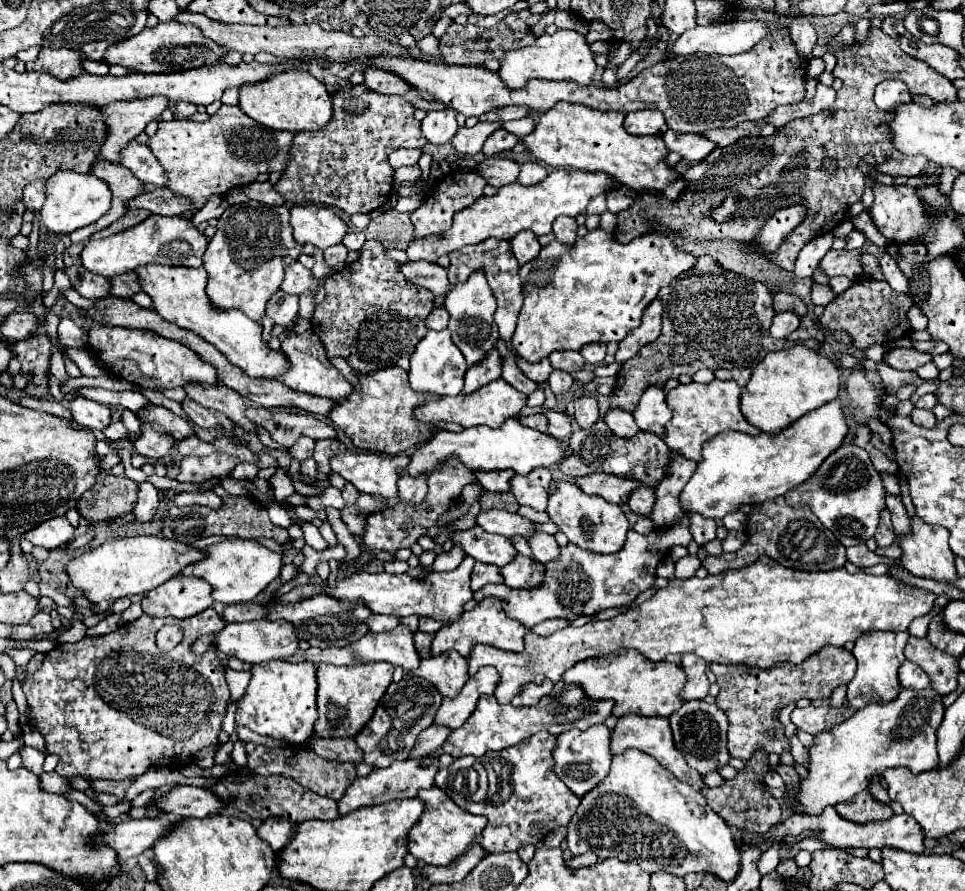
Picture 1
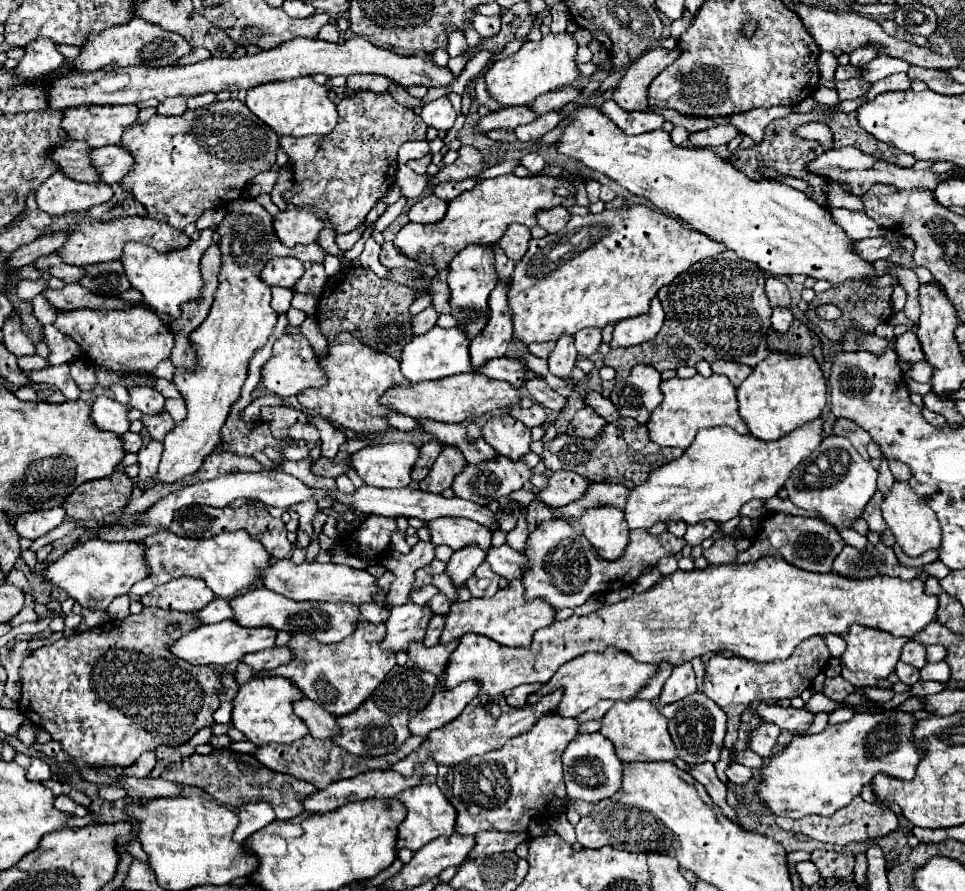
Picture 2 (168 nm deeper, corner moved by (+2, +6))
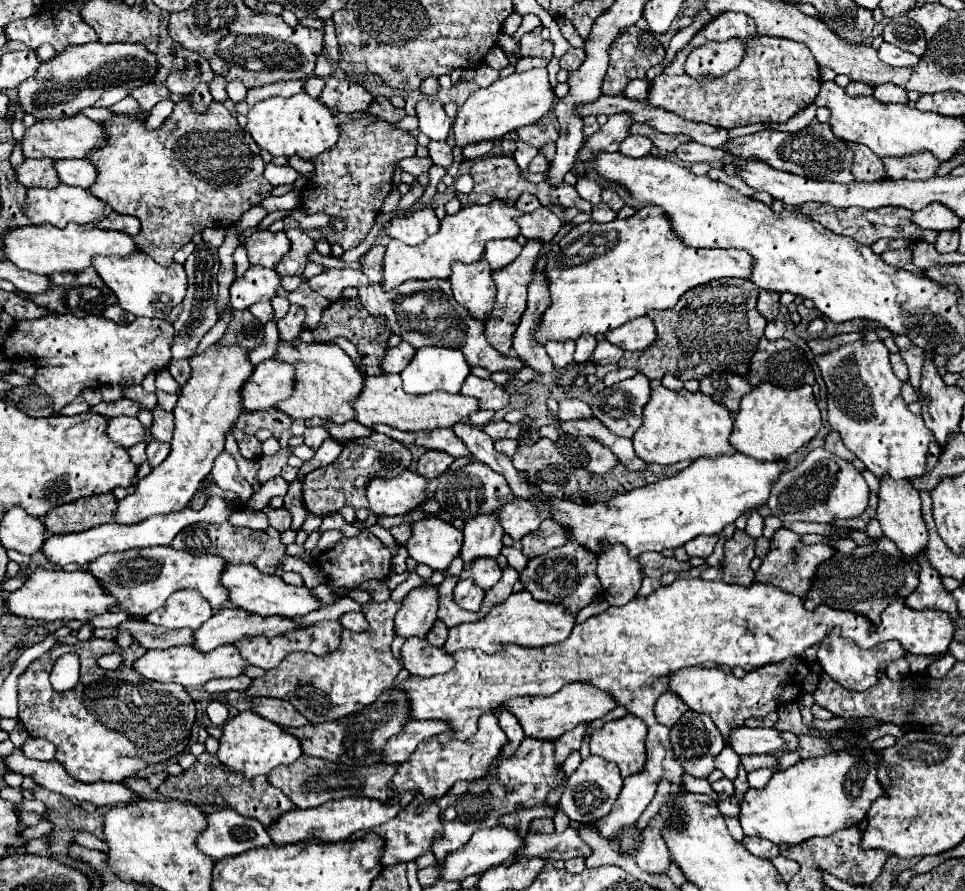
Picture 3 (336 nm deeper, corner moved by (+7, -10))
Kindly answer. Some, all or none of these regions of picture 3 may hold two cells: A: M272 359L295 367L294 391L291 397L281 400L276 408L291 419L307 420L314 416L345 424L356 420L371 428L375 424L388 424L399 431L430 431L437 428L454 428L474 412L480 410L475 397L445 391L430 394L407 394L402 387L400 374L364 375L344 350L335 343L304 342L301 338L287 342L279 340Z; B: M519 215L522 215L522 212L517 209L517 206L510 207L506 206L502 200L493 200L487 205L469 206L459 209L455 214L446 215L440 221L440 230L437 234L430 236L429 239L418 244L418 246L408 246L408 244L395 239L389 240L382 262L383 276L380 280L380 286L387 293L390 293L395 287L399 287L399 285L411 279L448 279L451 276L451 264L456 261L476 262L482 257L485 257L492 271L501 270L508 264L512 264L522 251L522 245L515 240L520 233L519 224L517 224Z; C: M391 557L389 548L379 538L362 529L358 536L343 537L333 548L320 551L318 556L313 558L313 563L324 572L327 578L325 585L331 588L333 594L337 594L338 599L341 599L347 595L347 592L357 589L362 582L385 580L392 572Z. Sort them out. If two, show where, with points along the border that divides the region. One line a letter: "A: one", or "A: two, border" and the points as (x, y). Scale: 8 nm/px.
A: two, border (364, 375), (361, 391), (349, 403), (354, 411), (354, 419)
B: two, border (514, 239), (510, 237), (491, 239), (485, 245), (482, 252), (483, 256)
C: one

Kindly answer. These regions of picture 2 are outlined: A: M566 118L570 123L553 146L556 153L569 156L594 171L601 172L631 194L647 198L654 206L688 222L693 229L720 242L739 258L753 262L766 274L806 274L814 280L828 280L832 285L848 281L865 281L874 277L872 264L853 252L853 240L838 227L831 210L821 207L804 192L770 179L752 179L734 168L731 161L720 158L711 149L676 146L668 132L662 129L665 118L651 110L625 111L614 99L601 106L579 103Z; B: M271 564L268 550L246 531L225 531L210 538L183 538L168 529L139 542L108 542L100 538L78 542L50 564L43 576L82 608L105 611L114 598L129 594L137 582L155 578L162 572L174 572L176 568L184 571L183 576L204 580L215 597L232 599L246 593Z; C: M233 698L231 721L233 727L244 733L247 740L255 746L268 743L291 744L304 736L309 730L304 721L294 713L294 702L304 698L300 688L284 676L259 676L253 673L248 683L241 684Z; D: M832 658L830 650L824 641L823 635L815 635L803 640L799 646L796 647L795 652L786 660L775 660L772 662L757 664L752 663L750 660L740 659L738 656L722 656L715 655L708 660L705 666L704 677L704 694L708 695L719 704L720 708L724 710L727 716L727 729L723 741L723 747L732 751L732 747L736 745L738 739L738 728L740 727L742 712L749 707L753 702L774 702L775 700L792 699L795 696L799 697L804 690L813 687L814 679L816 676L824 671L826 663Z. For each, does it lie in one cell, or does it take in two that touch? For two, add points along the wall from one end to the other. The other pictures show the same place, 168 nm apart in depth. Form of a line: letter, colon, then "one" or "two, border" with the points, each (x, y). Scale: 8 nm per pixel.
A: two, border (600, 106), (599, 109), (625, 133), (634, 135), (661, 128)
B: two, border (140, 541), (144, 545), (148, 572), (151, 576)
C: one
D: one

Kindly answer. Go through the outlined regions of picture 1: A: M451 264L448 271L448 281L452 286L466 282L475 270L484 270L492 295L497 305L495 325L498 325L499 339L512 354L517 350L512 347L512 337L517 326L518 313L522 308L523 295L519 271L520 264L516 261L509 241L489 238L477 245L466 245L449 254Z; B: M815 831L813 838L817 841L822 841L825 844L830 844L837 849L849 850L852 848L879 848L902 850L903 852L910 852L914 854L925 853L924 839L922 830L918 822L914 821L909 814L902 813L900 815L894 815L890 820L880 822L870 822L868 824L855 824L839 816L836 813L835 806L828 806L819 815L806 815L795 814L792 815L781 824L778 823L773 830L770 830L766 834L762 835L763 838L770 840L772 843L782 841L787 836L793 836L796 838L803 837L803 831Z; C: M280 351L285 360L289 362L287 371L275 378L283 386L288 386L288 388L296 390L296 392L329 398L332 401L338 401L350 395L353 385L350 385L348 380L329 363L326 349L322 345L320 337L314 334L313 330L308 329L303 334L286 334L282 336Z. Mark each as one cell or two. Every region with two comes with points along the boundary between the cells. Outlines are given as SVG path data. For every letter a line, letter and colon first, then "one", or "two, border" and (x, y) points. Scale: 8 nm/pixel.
A: one
B: one
C: one

